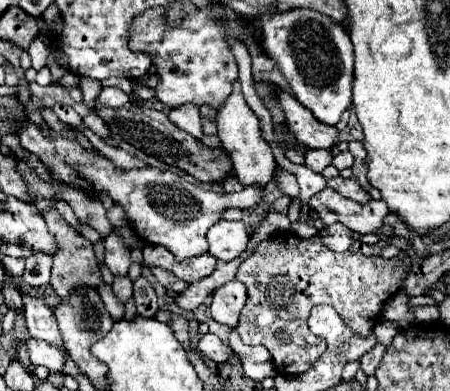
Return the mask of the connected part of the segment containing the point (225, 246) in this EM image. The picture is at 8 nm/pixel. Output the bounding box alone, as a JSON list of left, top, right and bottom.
[208,219,248,261]

